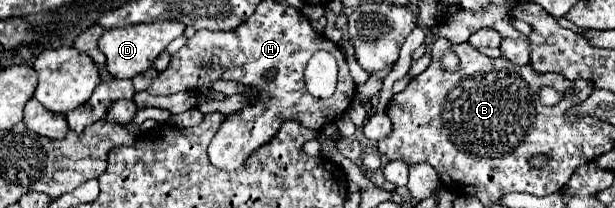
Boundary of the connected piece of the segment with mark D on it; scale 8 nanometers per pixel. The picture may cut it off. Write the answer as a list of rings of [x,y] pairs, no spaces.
[[[161,21],[161,23],[137,23],[121,29],[107,29],[99,39],[99,51],[107,57],[107,71],[117,79],[131,79],[137,73],[149,69],[159,53],[179,35],[183,35],[185,25],[177,21]]]

